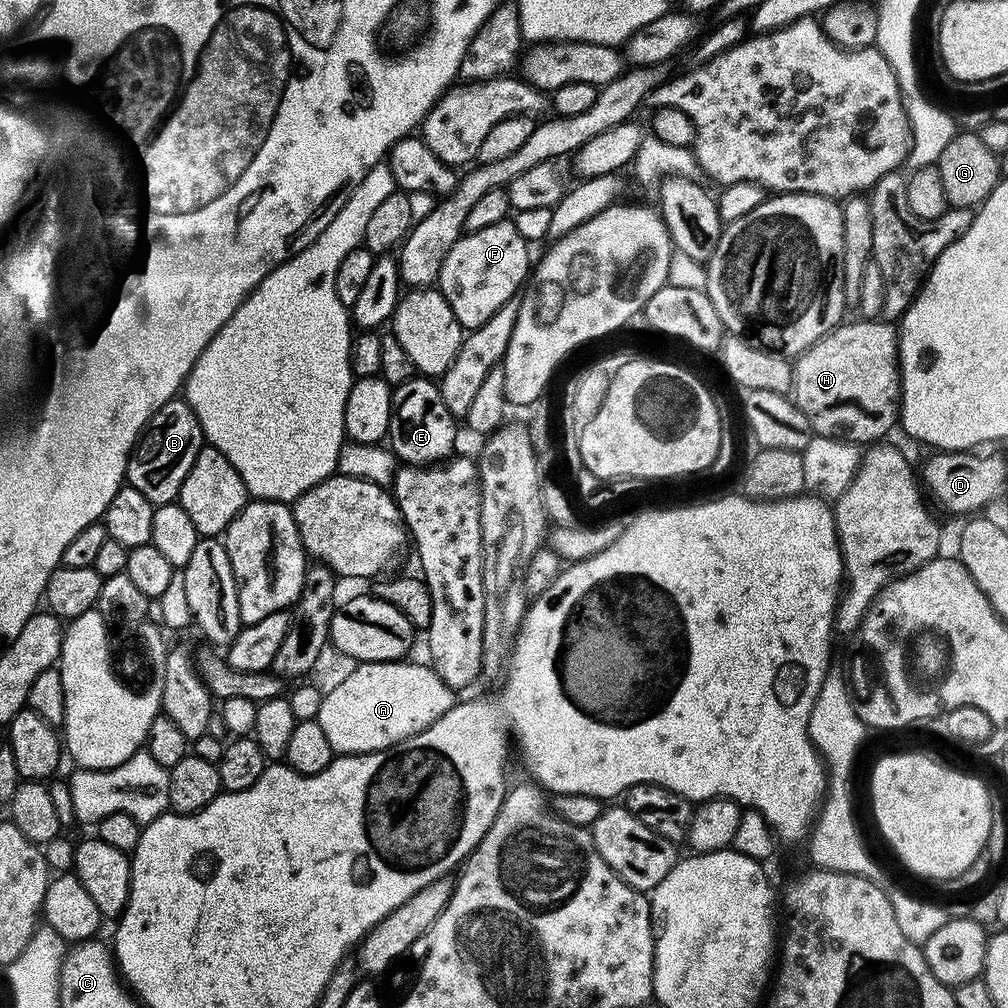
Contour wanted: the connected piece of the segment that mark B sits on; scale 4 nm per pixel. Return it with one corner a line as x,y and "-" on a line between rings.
173,398
165,402
148,422
132,457
128,459
127,483
142,490
154,505
170,504
179,497
182,482
194,466
194,458
206,446
204,431
187,400

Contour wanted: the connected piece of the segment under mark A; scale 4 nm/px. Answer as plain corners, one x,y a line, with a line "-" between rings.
357,663
345,680
324,692
324,701
315,719
330,741
333,753
357,756
389,748
426,730
451,710
453,689
445,686
435,668
427,663
408,663

